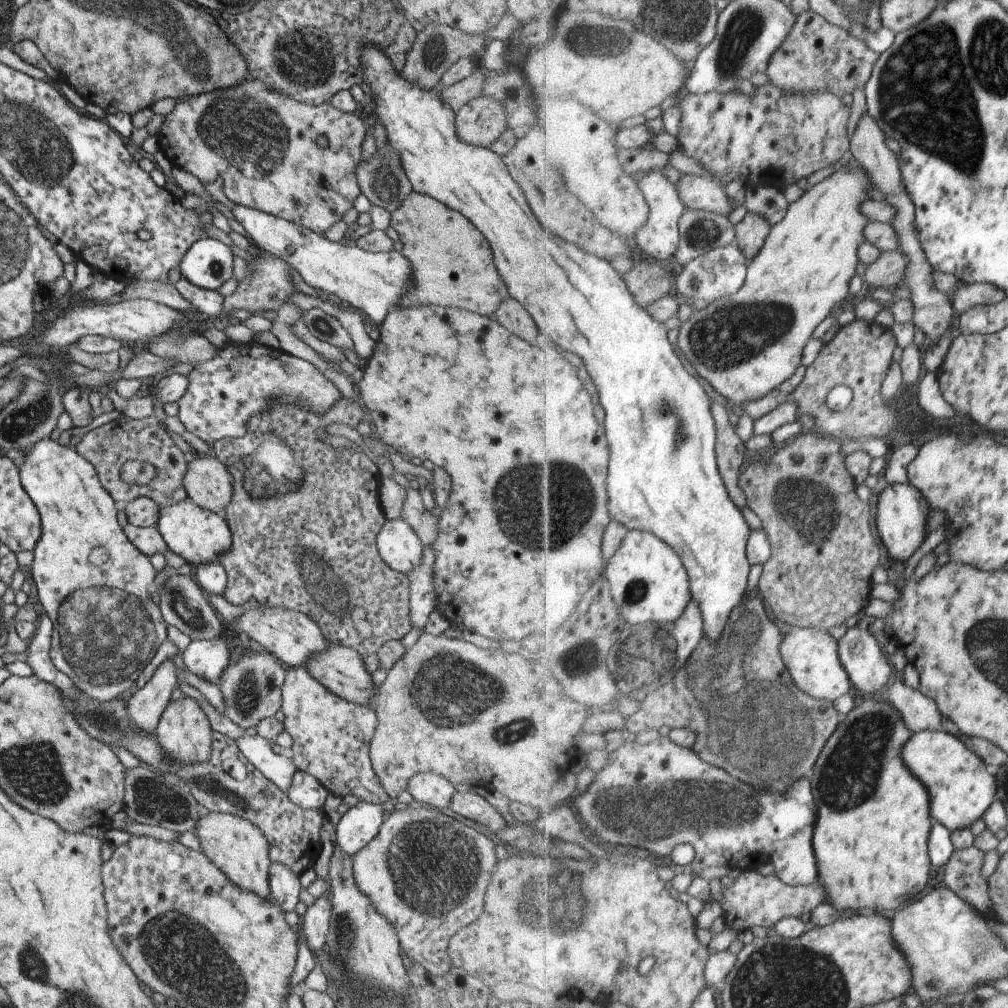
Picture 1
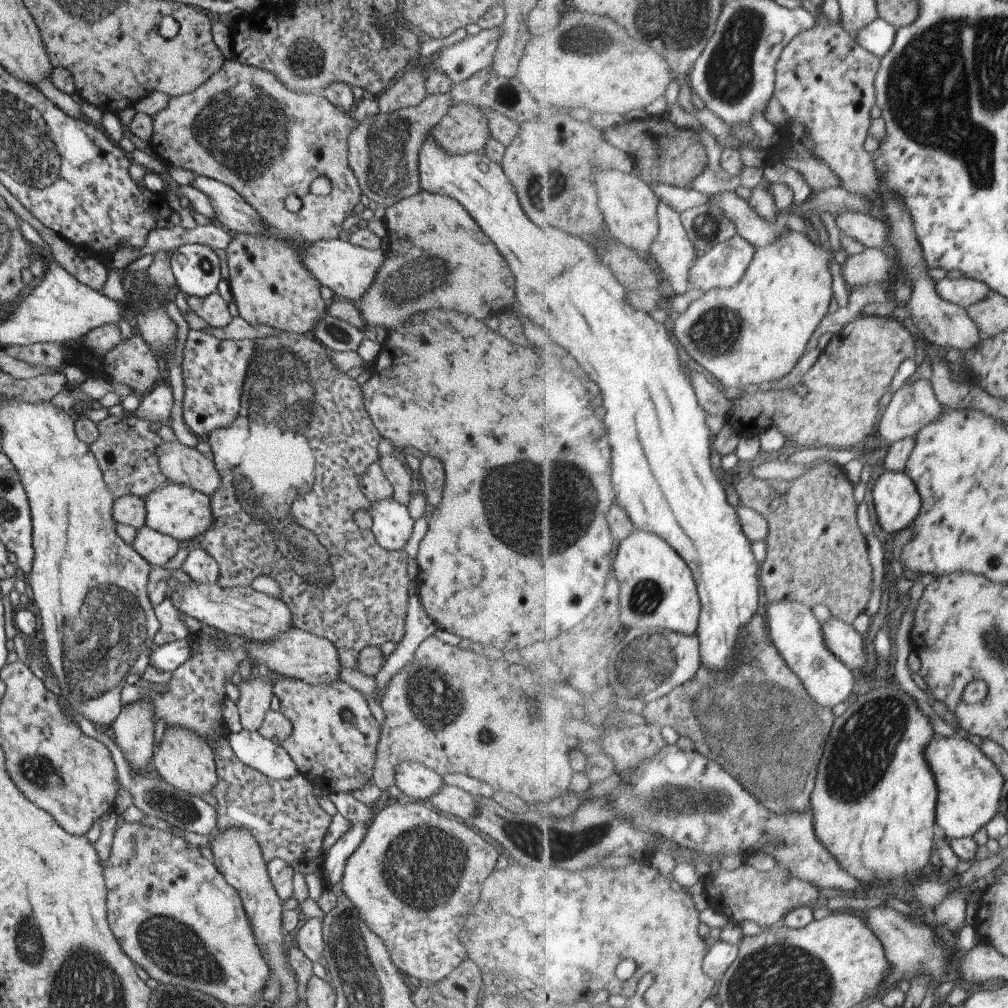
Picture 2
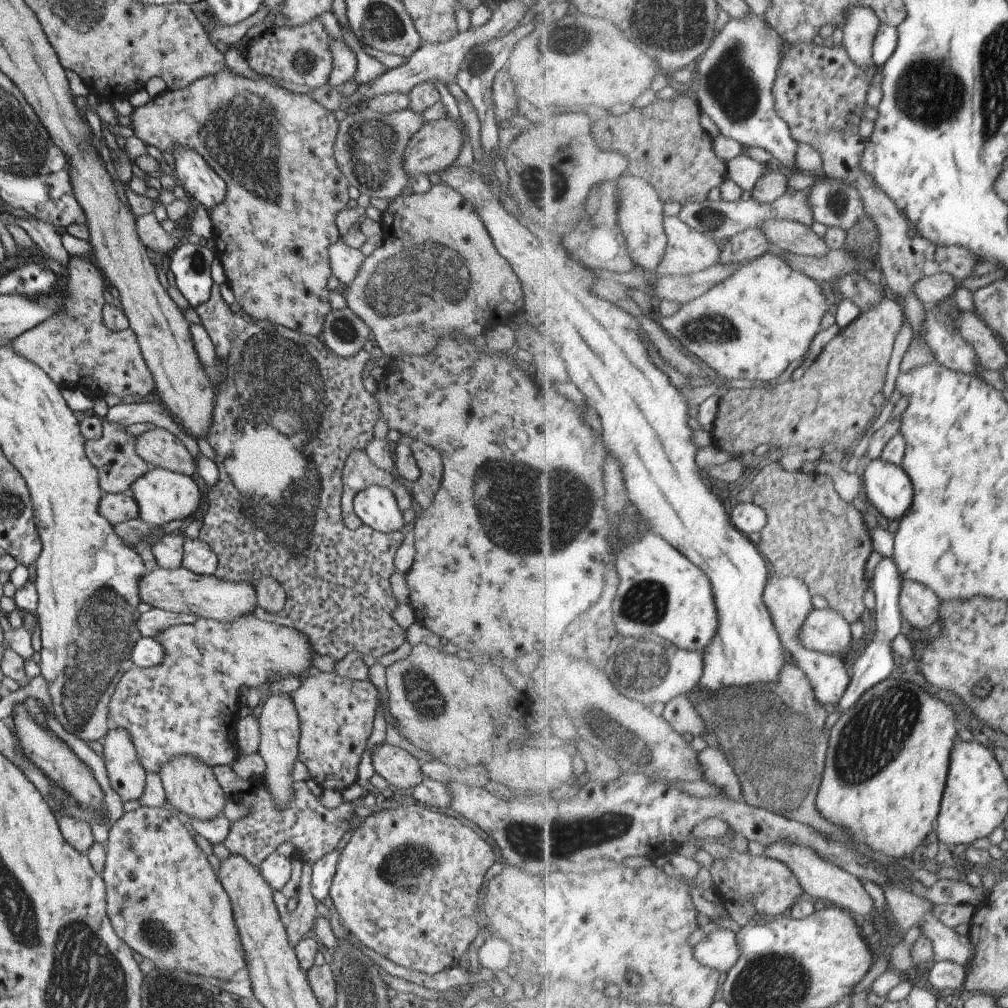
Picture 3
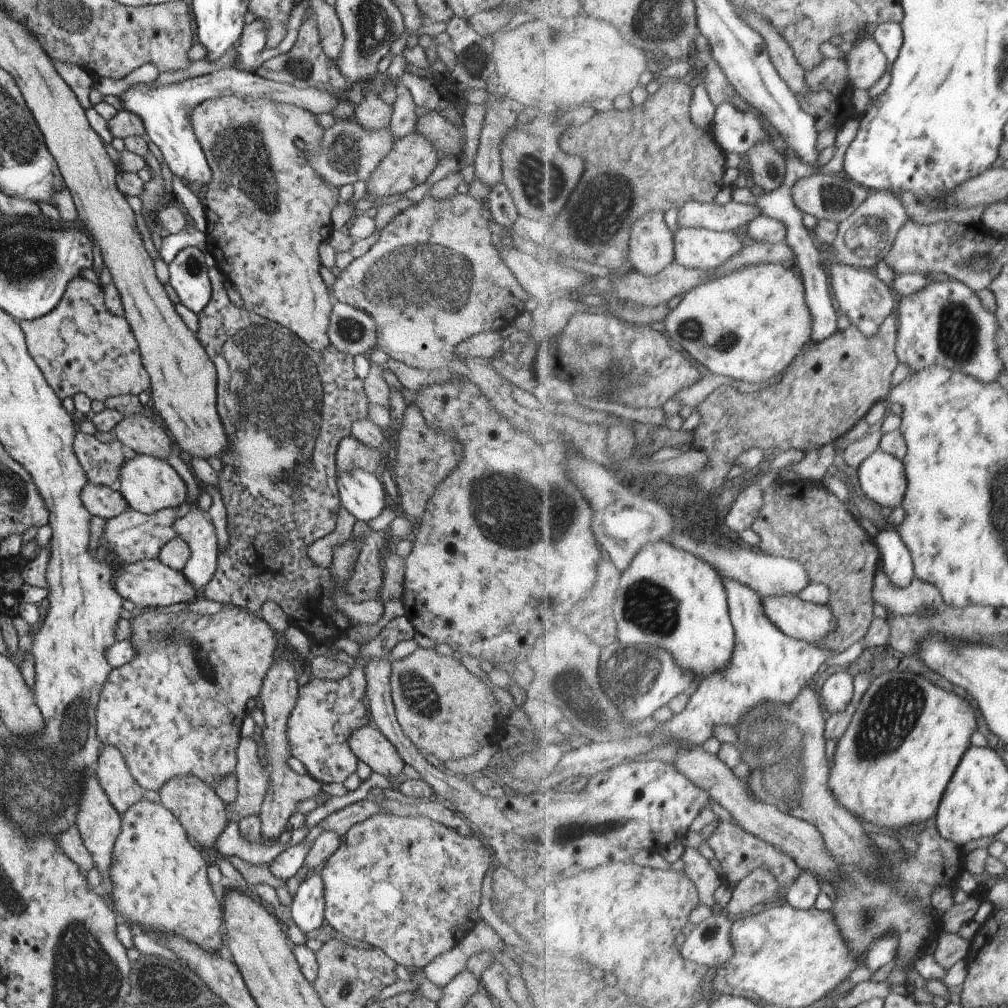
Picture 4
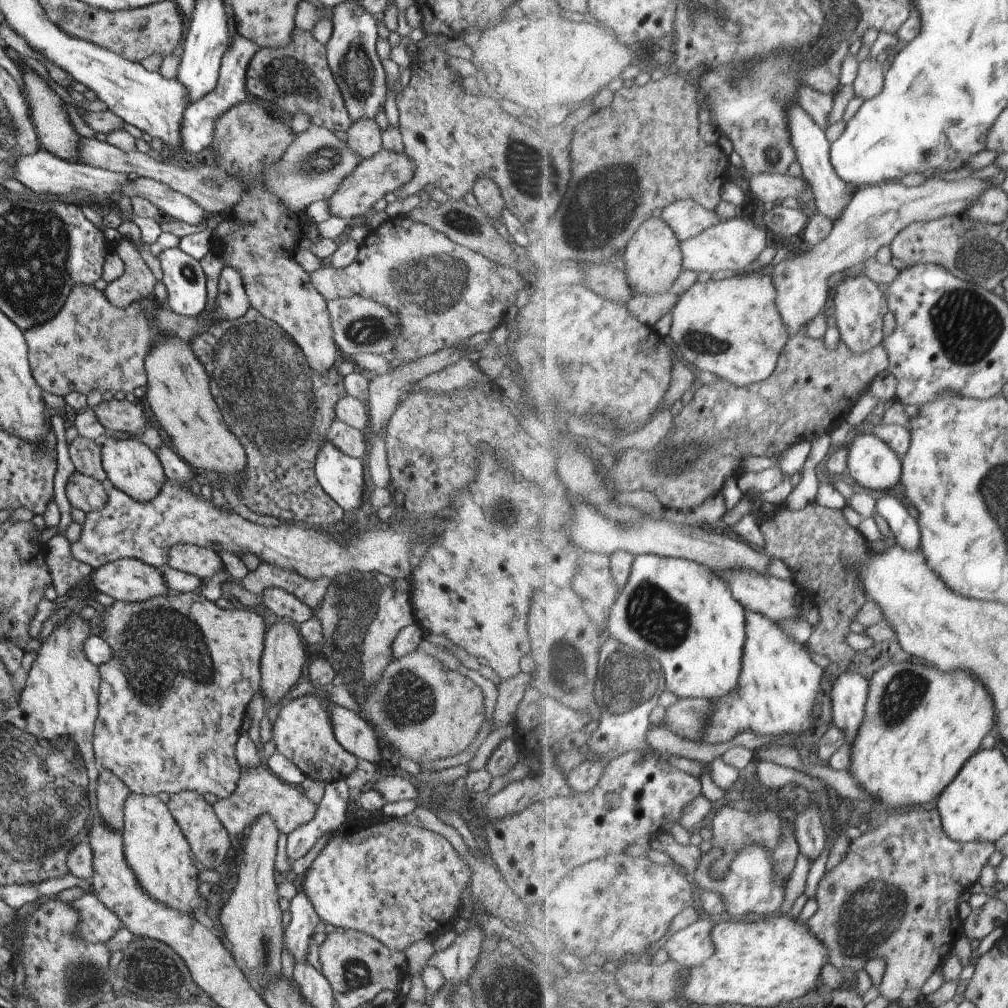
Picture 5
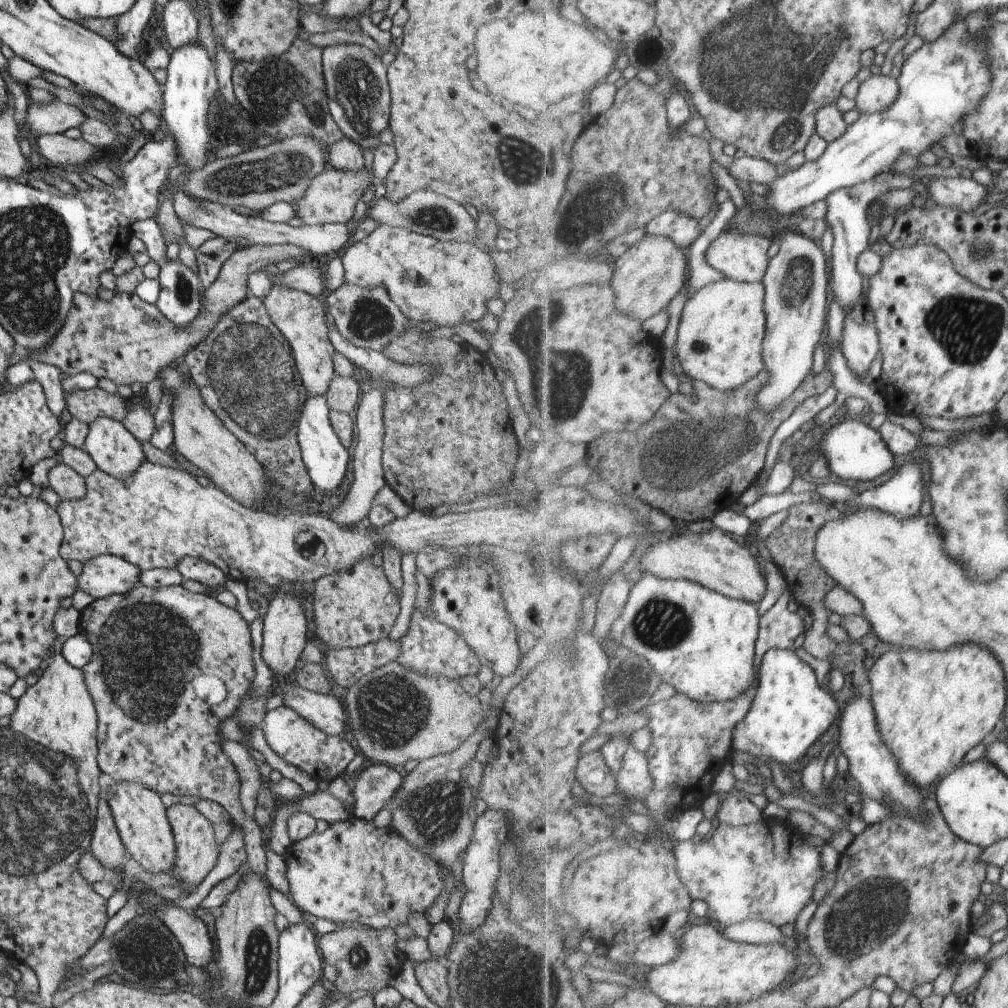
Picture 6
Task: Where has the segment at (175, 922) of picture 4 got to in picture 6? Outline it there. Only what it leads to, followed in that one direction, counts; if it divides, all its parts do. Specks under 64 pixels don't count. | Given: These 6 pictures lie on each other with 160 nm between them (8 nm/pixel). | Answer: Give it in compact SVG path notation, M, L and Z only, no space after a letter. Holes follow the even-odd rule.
M121 781L114 783L105 795L100 796L106 800L109 805L112 817L119 833L121 842L123 843L128 858L133 858L141 865L141 868L149 874L159 874L159 872L168 872L172 870L174 860L176 859L176 848L173 840L173 833L170 829L168 818L166 817L166 807L159 799L160 795L139 783L131 783L129 781Z

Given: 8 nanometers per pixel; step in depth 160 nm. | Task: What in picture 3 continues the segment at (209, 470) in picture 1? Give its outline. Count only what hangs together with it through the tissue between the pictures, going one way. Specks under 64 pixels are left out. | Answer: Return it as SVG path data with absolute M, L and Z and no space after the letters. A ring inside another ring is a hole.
M155 427L135 438L136 453L149 466L188 477L195 474L194 458L174 434Z

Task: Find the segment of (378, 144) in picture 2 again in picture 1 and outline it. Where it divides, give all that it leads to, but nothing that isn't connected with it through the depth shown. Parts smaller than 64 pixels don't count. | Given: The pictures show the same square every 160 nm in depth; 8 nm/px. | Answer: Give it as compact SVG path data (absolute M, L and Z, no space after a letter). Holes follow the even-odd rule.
M479 67L455 84L442 87L440 90L442 101L454 111L459 110L464 104L480 95L480 90L486 80L485 72L487 70ZM385 143L367 162L359 162L356 180L371 205L396 211L412 191L396 154Z

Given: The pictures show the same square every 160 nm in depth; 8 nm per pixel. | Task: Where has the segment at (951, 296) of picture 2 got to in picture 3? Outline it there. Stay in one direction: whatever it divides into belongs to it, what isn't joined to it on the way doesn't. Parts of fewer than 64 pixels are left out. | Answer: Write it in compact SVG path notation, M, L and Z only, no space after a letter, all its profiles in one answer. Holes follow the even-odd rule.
M936 274L922 278L916 284L915 293L927 308L934 309L939 303L951 299L957 287L959 282L951 274Z

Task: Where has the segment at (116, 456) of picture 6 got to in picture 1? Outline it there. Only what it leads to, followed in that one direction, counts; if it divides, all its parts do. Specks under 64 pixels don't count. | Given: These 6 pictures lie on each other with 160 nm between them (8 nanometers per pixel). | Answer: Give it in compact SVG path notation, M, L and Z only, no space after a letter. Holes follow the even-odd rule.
M189 499L160 508L155 527L166 548L181 556L193 569L197 565L217 562L220 554L225 553L232 543L223 515L198 507Z

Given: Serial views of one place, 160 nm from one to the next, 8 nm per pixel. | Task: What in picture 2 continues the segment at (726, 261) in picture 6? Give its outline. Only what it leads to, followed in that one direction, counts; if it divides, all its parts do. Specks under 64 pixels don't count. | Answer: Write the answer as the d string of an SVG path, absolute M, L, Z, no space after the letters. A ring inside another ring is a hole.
M660 198L659 206L660 234L656 242L652 244L650 254L655 259L655 264L672 286L675 295L683 295L690 289L690 276L700 252L693 244L688 230L684 227L682 213L677 212L665 199Z

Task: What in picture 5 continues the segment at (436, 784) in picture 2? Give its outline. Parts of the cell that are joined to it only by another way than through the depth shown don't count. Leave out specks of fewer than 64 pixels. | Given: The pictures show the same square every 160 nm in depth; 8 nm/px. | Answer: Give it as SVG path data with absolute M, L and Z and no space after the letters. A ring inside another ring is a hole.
M330 704L330 723L336 741L346 750L364 761L377 765L380 761L379 747L382 746L374 728L366 720L361 719L342 707Z

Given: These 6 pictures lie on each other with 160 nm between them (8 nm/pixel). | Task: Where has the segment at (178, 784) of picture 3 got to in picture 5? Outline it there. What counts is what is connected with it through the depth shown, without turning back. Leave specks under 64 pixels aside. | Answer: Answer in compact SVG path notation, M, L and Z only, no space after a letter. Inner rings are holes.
M186 790L173 793L168 796L166 807L177 826L181 829L187 841L191 857L200 869L213 869L225 860L225 854L227 854L230 846L230 835L215 816L213 807L205 802L198 792Z

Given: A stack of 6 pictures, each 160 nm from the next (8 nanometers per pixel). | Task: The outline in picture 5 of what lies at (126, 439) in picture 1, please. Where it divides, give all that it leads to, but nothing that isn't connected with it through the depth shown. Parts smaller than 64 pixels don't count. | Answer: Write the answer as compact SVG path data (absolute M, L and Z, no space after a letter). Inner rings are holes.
M79 436L74 437L68 446L68 454L77 472L93 477L99 482L103 482L106 479L106 474L100 461L98 442Z

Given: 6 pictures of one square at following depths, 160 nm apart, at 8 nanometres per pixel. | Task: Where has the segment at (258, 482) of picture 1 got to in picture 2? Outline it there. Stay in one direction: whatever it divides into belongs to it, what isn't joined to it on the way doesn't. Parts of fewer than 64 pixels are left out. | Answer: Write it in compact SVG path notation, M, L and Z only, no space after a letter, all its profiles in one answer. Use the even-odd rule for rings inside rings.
M279 332L276 336L255 339L256 348L250 359L242 395L240 396L240 411L236 419L225 429L215 429L204 439L210 446L212 461L220 474L219 488L210 496L210 507L214 523L201 536L200 548L218 564L218 579L216 583L227 589L238 586L249 586L258 576L271 577L280 588L279 598L285 602L290 610L292 623L298 629L312 635L329 640L335 647L342 668L356 670L356 662L365 647L379 647L383 643L397 644L404 633L404 618L408 595L412 583L407 579L407 556L404 550L383 550L375 541L373 533L366 528L359 528L354 521L356 511L365 511L370 508L370 501L362 493L360 478L366 468L378 460L377 444L382 436L375 430L362 401L362 392L355 379L348 378L344 373L333 366L329 358L329 350L317 342L312 335L298 335L295 333Z

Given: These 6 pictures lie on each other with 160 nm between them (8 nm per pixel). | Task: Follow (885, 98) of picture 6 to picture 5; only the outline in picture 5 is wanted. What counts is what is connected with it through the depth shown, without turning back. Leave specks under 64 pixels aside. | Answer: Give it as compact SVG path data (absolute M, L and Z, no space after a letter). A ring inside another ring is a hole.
M865 57L858 63L858 73L853 82L856 96L869 100L875 98L884 87L885 75L881 58Z

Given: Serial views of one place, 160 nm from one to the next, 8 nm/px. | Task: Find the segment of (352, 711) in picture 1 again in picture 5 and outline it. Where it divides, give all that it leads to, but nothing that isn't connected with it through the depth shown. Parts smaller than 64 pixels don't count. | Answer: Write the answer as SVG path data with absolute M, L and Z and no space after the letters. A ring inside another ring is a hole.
M312 694L292 699L280 708L271 730L275 751L293 762L305 777L325 783L344 779L358 761L334 737L328 711L330 704L328 698Z

